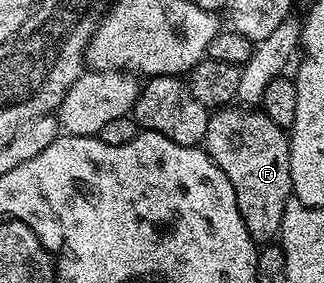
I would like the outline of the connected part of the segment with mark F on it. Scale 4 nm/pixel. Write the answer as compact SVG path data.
M230 104L210 113L203 149L212 162L221 169L223 176L231 180L231 188L235 188L235 200L239 204L239 216L243 216L243 224L253 237L253 241L258 244L272 243L281 233L283 212L293 198L289 134L282 126L275 124L275 120L261 113L260 109Z

